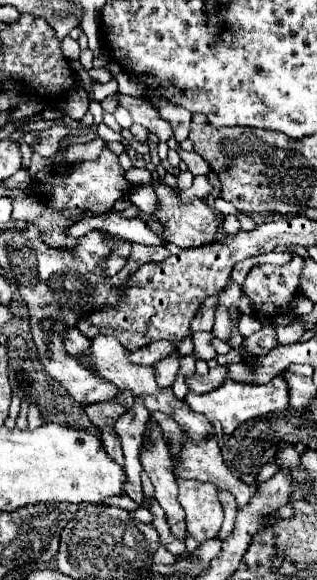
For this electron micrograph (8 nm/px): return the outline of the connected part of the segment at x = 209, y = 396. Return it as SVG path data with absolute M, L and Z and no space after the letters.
M275 376L271 382L263 384L263 386L245 386L239 382L223 382L223 386L207 392L207 394L195 394L195 392L187 392L185 396L185 404L197 412L197 414L205 414L205 418L215 424L219 422L223 428L223 434L231 434L239 424L269 414L269 412L283 412L287 410L289 402L287 402L289 394L287 394L287 386L283 382L281 376Z

